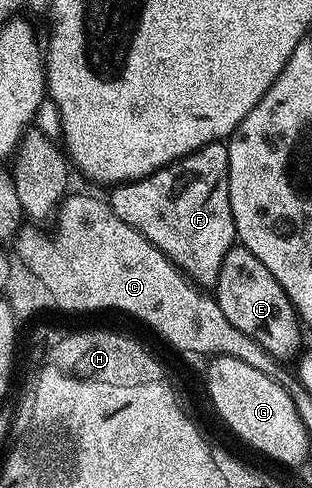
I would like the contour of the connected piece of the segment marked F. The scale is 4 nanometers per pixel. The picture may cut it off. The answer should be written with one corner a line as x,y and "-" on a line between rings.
226,143
207,144
196,152
158,168
140,180
110,189
113,214
166,254
187,279
204,290
214,289
221,262
236,243
233,210
229,206
229,154

